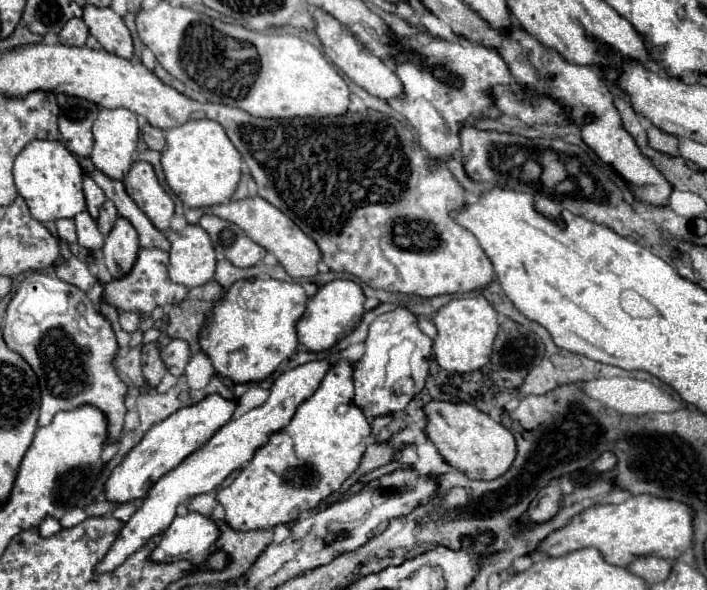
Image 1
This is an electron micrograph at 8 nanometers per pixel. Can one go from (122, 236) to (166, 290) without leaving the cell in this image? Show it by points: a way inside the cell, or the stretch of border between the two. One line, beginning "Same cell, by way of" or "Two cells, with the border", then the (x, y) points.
Two cells, with the border (114, 278), (122, 277), (132, 269), (141, 247)

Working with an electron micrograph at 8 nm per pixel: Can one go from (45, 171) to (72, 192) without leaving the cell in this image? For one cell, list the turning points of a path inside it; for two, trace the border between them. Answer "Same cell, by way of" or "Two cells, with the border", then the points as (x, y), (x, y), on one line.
Same cell, by way of (51, 179), (69, 191)

